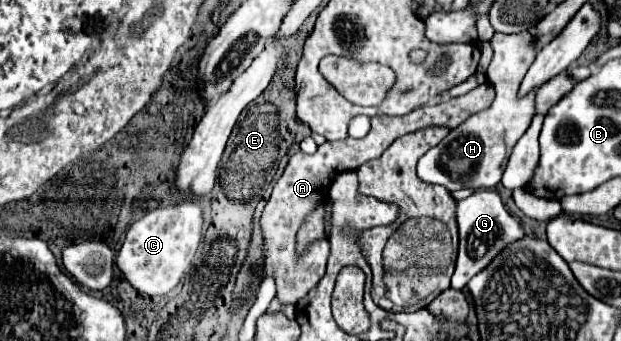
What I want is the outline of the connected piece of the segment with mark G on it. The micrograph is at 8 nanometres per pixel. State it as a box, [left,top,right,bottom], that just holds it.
[451,190,523,290]

